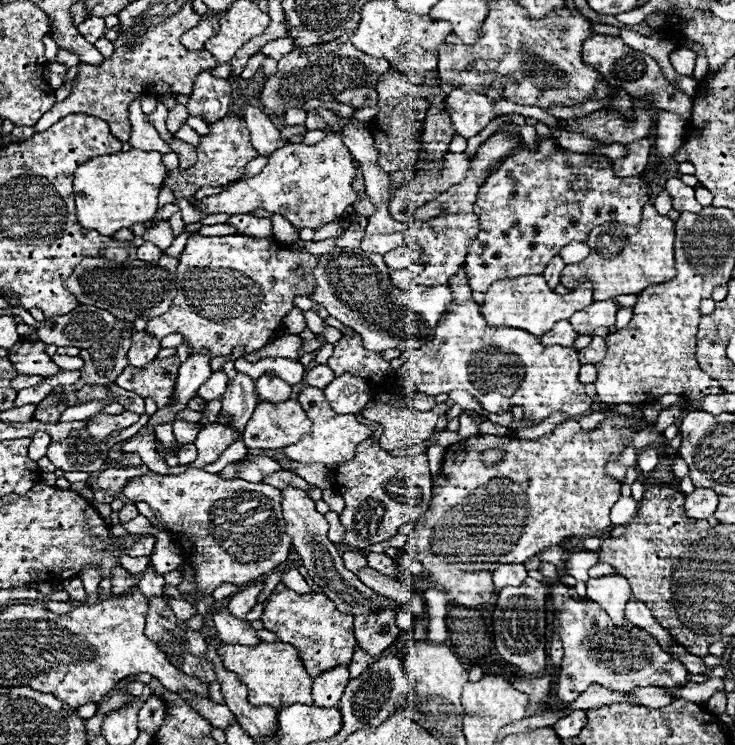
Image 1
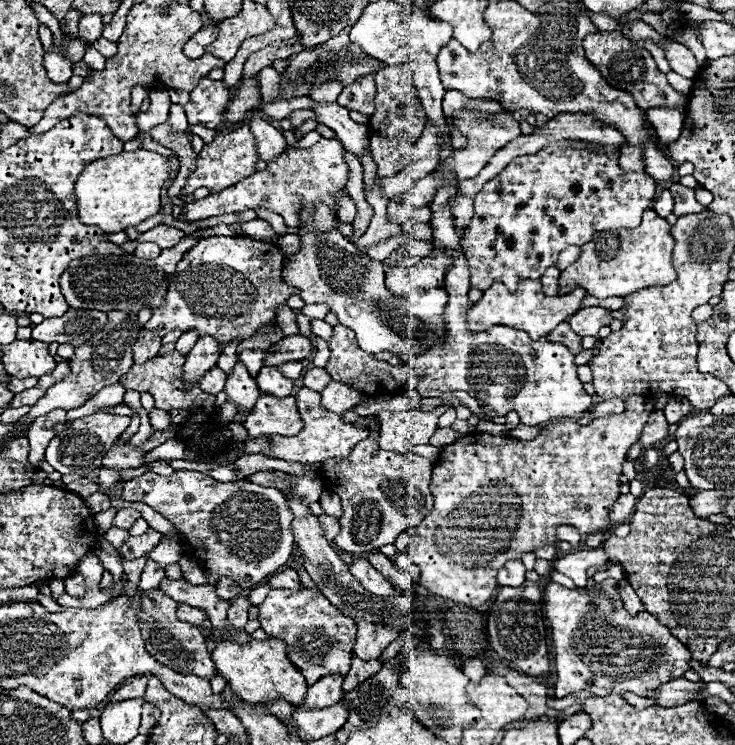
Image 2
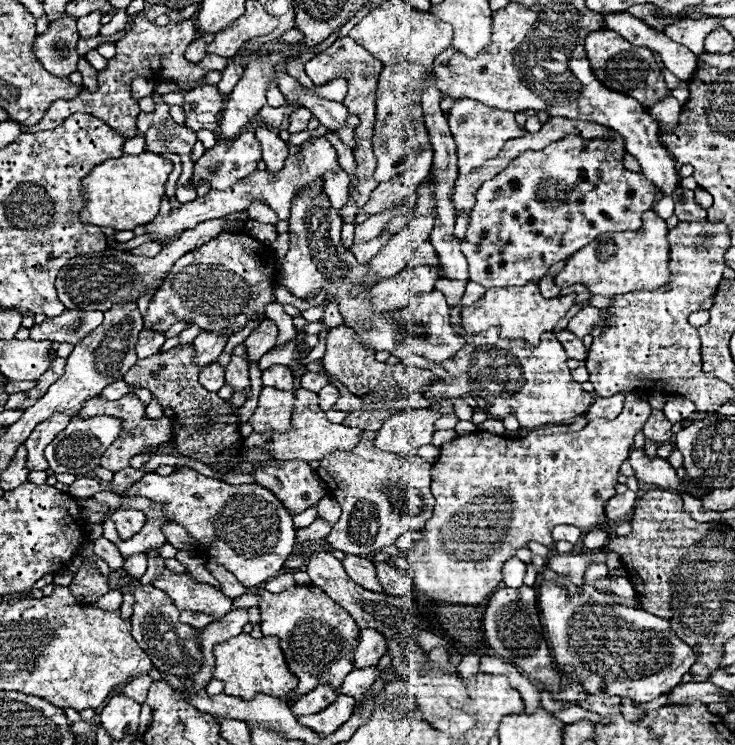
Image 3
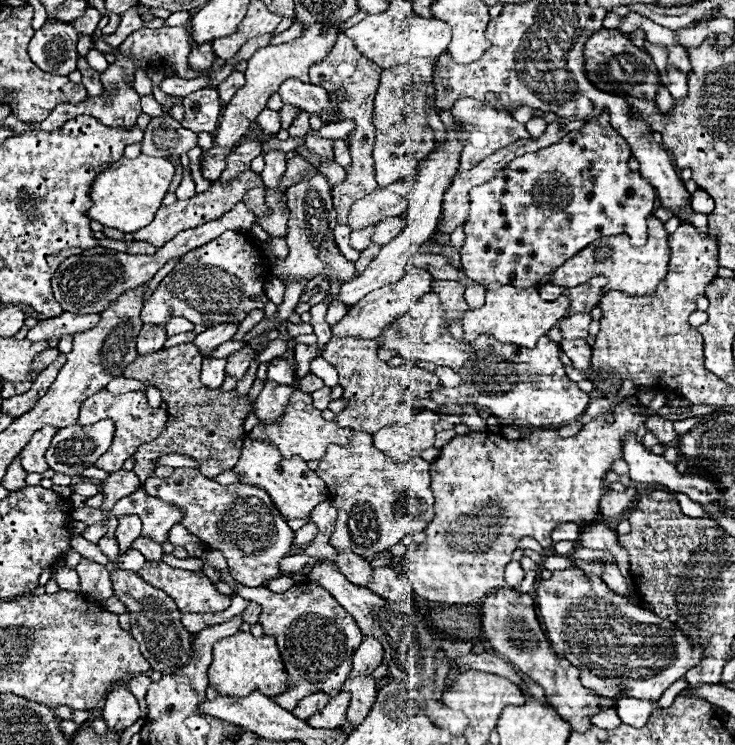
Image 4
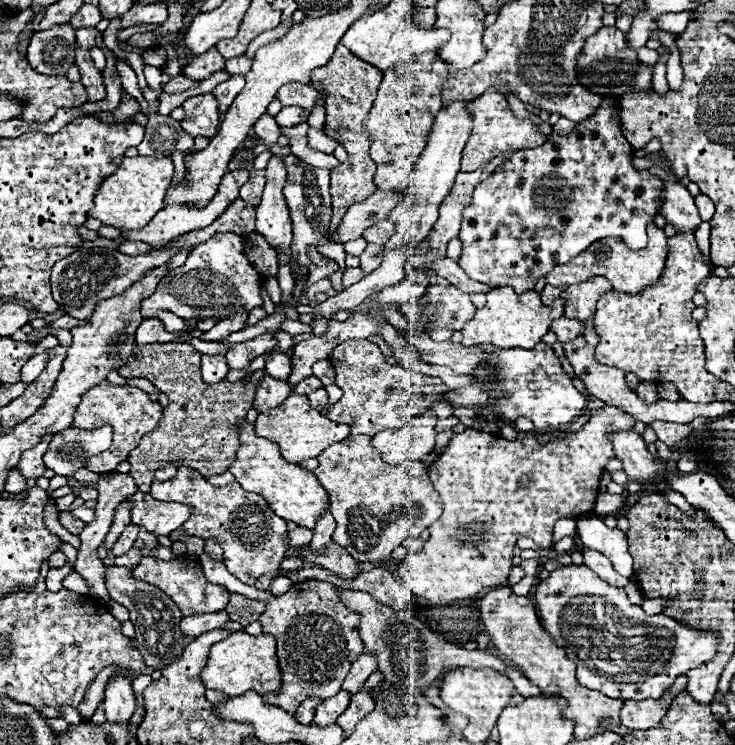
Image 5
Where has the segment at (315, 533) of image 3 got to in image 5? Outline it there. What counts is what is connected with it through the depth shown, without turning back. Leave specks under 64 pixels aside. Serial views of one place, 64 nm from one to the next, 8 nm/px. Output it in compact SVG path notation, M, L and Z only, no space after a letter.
M296 528L296 530L288 532L288 544L290 546L306 544L306 542L310 542L310 538L312 538L312 530L306 530L306 528Z

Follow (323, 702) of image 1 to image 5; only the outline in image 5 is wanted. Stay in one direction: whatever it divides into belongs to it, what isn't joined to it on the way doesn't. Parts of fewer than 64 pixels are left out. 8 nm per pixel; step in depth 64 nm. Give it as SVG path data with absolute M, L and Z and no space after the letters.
M308 698L308 700L304 700L304 702L300 704L300 708L296 710L294 718L296 718L302 726L312 726L314 710L316 710L316 706L318 706L318 704L320 704L320 700L316 700L316 698Z

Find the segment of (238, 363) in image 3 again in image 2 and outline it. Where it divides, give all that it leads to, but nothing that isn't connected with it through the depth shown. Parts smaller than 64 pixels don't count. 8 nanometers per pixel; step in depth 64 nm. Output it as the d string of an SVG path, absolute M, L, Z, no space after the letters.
M236 362L232 372L228 374L224 392L228 394L228 402L238 404L238 410L250 410L260 396L260 390L258 390L254 378L250 378L250 374L242 362Z

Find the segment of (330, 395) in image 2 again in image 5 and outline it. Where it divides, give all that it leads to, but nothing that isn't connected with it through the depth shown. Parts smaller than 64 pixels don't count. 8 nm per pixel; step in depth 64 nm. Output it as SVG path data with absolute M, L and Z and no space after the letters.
M324 388L314 390L308 398L310 398L310 404L312 404L316 410L324 410L324 408L328 406L328 394L326 394Z

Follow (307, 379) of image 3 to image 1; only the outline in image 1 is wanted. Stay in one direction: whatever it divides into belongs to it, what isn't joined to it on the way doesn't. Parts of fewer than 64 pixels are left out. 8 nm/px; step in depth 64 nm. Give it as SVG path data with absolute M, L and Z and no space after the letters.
M316 364L316 366L312 366L306 372L306 378L304 380L306 380L308 386L316 386L316 388L324 390L328 386L328 382L334 380L334 372L328 366L324 366L324 364Z

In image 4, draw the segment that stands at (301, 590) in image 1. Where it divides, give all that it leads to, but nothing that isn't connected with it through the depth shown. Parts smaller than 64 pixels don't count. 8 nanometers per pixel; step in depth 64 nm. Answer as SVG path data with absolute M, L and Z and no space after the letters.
M278 576L278 578L274 578L274 580L270 580L270 582L268 582L268 588L270 588L272 592L280 594L280 592L290 590L290 588L292 588L292 584L294 584L294 580L292 580L290 576Z

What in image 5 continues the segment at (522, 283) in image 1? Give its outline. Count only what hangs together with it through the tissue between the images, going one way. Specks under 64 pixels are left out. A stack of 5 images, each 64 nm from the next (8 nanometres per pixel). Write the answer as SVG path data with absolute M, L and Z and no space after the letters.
M510 286L494 288L486 294L486 306L478 308L474 318L470 318L462 330L462 344L464 346L478 346L478 344L492 344L498 348L524 348L532 350L540 338L548 332L550 322L560 318L564 314L562 300L556 300L552 306L544 306L540 302L540 296L534 290L528 290L524 294L516 294Z

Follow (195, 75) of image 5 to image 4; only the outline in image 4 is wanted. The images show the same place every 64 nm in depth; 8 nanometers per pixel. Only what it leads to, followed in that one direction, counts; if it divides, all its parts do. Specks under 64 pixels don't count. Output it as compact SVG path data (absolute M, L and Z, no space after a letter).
M202 44L198 48L194 48L188 56L188 64L192 66L192 70L200 72L200 74L208 74L214 66L214 54L212 54L212 46L210 44Z

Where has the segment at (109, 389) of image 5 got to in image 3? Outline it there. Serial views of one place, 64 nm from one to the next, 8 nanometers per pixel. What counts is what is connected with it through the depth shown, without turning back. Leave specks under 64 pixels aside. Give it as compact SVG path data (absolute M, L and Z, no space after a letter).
M126 394L126 396L120 398L120 400L110 401L104 400L100 396L93 397L84 404L78 417L80 419L87 419L90 418L90 416L96 415L114 416L114 418L123 420L123 430L120 432L120 438L116 440L116 444L112 444L112 446L104 452L104 456L102 456L102 460L100 460L100 466L106 468L106 470L110 470L110 472L120 472L120 470L124 470L124 468L128 466L128 462L130 462L132 456L140 454L144 448L158 446L160 442L164 444L164 442L168 442L168 438L170 438L172 418L168 418L168 416L162 416L162 418L158 418L158 420L148 418L148 416L146 416L146 404L144 404L136 394Z

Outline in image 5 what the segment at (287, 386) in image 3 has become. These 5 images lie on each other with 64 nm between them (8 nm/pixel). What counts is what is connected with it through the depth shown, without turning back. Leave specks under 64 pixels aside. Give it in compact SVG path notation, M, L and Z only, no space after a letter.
M274 352L274 354L270 354L270 356L266 358L264 370L266 370L270 376L278 378L278 380L286 380L288 374L290 374L290 356L284 354L284 352Z

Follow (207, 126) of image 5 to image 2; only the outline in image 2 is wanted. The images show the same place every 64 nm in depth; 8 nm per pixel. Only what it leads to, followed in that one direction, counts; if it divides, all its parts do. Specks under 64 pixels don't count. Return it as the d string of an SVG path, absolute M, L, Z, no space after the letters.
M202 78L190 92L190 100L184 104L190 124L202 124L212 130L222 126L226 106L230 102L230 90L220 80Z

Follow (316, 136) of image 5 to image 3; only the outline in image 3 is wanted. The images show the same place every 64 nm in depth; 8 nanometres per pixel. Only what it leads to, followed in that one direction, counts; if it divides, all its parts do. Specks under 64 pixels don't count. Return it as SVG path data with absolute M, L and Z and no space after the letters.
M316 138L314 142L306 142L298 154L288 156L284 168L276 176L270 176L266 170L254 170L252 174L248 174L248 178L242 178L240 182L236 182L236 186L232 186L228 190L210 190L206 196L200 196L188 204L182 204L180 208L172 208L168 214L158 212L154 222L146 226L146 234L150 236L152 242L164 244L166 240L178 236L182 230L188 230L200 222L220 218L220 216L226 216L226 214L232 214L238 210L246 210L246 206L252 200L266 202L278 214L280 220L288 220L290 218L290 200L294 198L296 190L304 188L306 184L310 184L316 178L322 180L324 172L328 172L328 170L332 170L332 172L342 170L336 160L336 150L326 138Z

